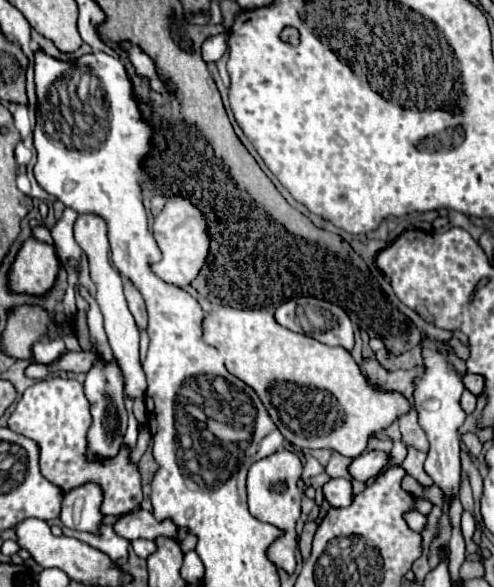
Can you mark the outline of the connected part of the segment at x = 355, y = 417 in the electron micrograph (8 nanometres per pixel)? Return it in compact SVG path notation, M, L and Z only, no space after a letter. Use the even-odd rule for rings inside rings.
M220 305L218 309L206 313L206 319L202 321L202 339L220 349L226 359L226 369L256 391L284 439L298 449L330 447L344 457L356 459L366 449L370 433L386 429L410 409L410 403L400 393L382 391L380 387L370 385L344 347L330 347L312 337L290 331L276 323L272 311L250 311Z

